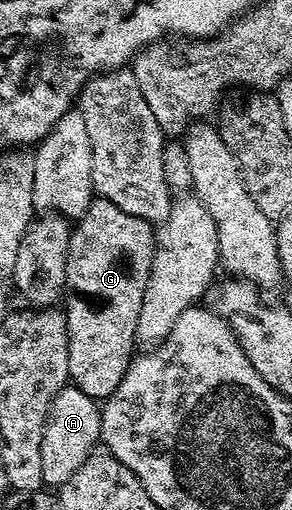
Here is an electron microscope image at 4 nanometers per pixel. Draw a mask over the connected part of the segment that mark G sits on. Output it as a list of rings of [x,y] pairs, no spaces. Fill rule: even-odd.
[[[100,196],[94,197],[88,208],[85,209],[85,214],[81,218],[76,219],[75,225],[72,227],[69,236],[69,247],[65,253],[65,290],[67,293],[63,298],[65,323],[67,324],[67,336],[69,337],[67,368],[69,369],[69,382],[94,400],[104,400],[112,396],[115,388],[119,388],[119,384],[127,372],[130,361],[134,357],[135,349],[133,350],[133,346],[136,347],[138,345],[137,325],[139,324],[139,308],[143,308],[143,292],[147,288],[147,280],[151,276],[151,260],[153,259],[154,245],[154,223],[143,220],[139,216],[131,216],[131,212],[123,212],[123,208],[111,204],[107,199]]]

